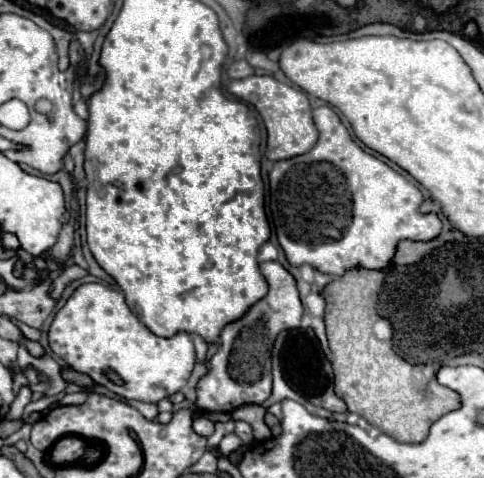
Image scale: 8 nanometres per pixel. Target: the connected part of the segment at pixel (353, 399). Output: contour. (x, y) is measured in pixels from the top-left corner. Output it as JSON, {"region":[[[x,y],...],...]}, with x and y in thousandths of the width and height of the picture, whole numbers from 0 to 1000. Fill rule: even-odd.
{"region":[[[733,559],[663,609],[676,634],[671,684],[692,776],[692,822],[717,843],[723,864],[742,868],[733,889],[767,914],[791,906],[820,923],[870,927],[903,872],[944,856],[944,822],[903,805],[899,780],[907,764],[845,764],[812,734],[804,709],[775,701],[775,676],[787,667],[775,638],[800,567]]]}

